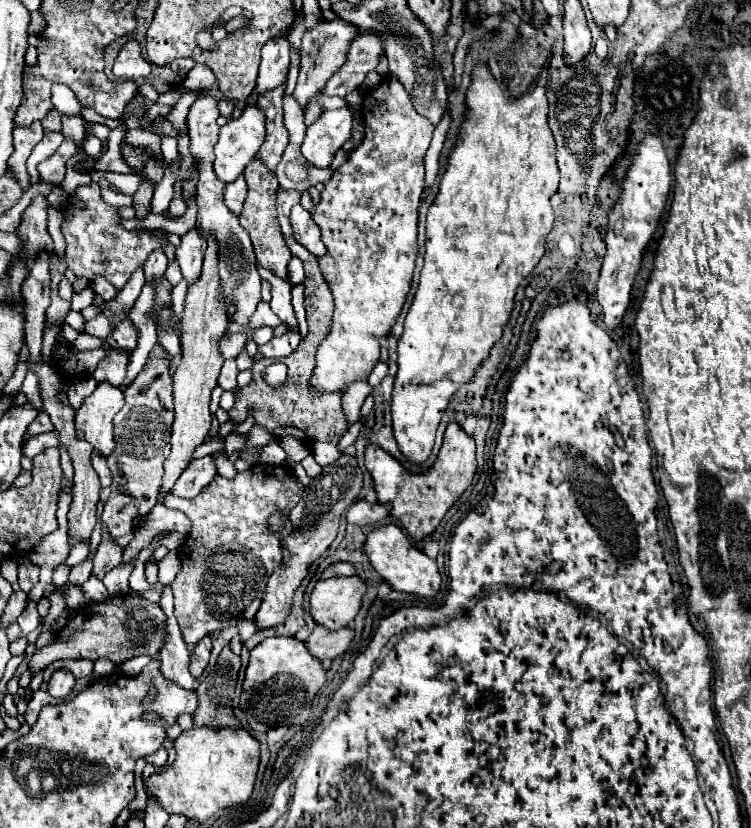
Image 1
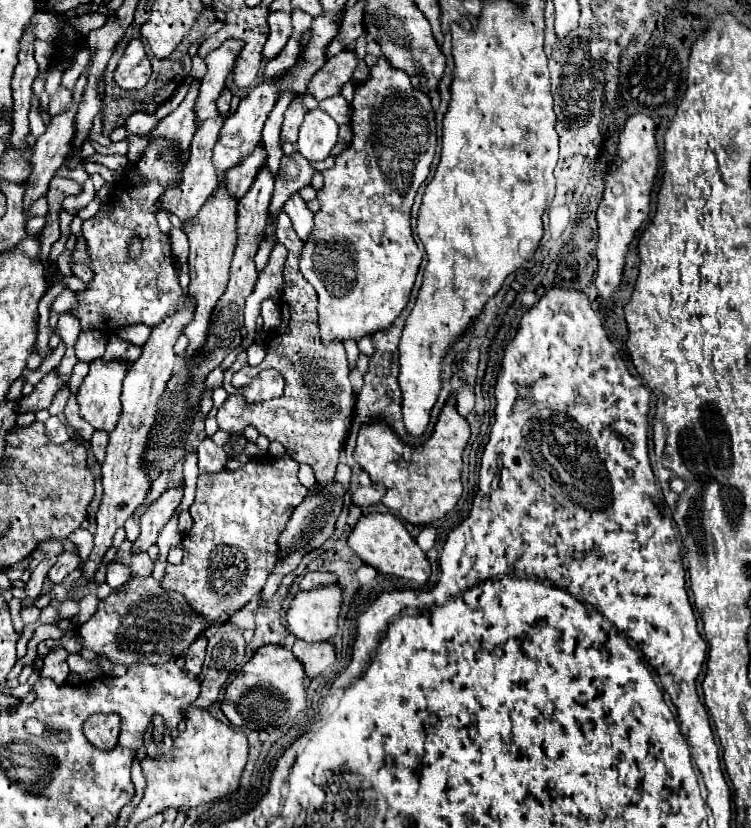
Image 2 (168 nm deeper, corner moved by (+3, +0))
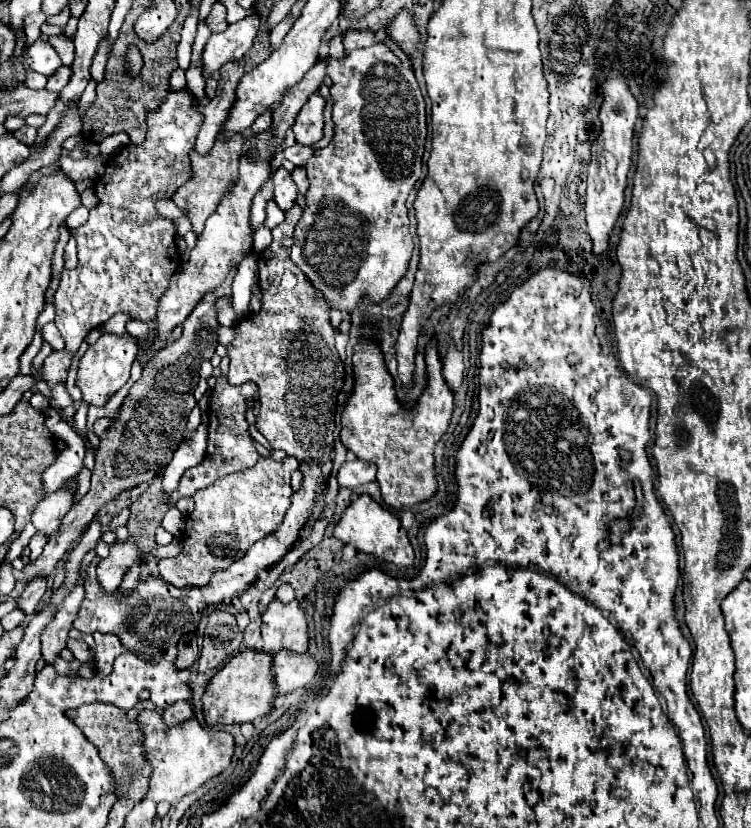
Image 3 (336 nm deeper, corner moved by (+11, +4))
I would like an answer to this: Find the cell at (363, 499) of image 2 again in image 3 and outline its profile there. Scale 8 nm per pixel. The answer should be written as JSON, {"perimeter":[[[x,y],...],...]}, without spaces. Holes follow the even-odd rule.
{"perimeter":[[[352,460],[352,462],[344,462],[336,474],[338,484],[346,486],[346,488],[356,488],[360,484],[368,484],[376,480],[376,468],[370,462],[364,460]]]}

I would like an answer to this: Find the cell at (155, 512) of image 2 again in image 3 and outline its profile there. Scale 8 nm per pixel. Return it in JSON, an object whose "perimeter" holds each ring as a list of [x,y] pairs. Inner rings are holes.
{"perimeter":[[[128,538],[122,544],[114,544],[110,548],[110,554],[96,568],[98,584],[102,586],[102,590],[106,594],[116,592],[116,588],[122,582],[122,576],[136,560],[138,560],[138,550],[134,544],[134,538]]]}

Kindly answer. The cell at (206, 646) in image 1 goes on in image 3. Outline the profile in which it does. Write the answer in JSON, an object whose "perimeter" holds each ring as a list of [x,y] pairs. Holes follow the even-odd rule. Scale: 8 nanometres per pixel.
{"perimeter":[[[186,634],[182,636],[182,640],[178,642],[178,658],[176,658],[176,668],[184,670],[184,668],[192,668],[194,662],[198,658],[198,646],[196,646],[196,634]]]}

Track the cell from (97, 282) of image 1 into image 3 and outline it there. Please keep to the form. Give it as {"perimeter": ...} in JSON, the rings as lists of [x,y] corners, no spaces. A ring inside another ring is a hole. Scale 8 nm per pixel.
{"perimeter":[[[70,236],[68,244],[64,248],[64,264],[66,264],[66,268],[74,268],[76,262],[78,262],[78,258],[76,258],[76,240],[74,240],[74,236]]]}

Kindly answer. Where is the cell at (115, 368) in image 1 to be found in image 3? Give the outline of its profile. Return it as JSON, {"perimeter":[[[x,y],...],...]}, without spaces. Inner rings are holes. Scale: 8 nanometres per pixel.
{"perimeter":[[[118,314],[118,316],[112,316],[106,324],[102,324],[102,332],[112,332],[112,334],[118,334],[118,336],[122,336],[122,334],[126,334],[126,322],[128,320],[132,320],[132,316],[122,316],[122,314]]]}

